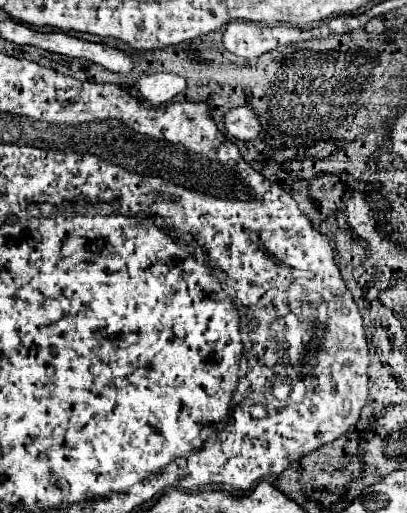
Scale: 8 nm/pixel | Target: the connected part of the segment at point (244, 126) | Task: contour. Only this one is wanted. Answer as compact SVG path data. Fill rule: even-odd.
M244 105L233 108L224 115L224 129L227 134L236 139L249 141L258 136L260 121L258 121L256 113Z

